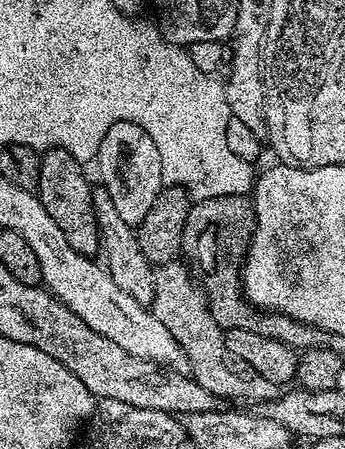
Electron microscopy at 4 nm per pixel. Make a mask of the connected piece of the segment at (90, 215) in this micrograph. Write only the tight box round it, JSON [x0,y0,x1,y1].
[38,148,101,256]

